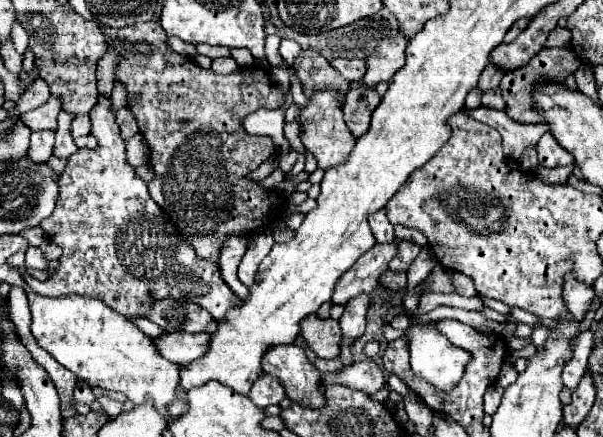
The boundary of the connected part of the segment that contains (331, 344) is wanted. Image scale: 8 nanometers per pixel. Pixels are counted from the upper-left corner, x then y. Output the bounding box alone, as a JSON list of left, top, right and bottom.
[302,315,342,359]

